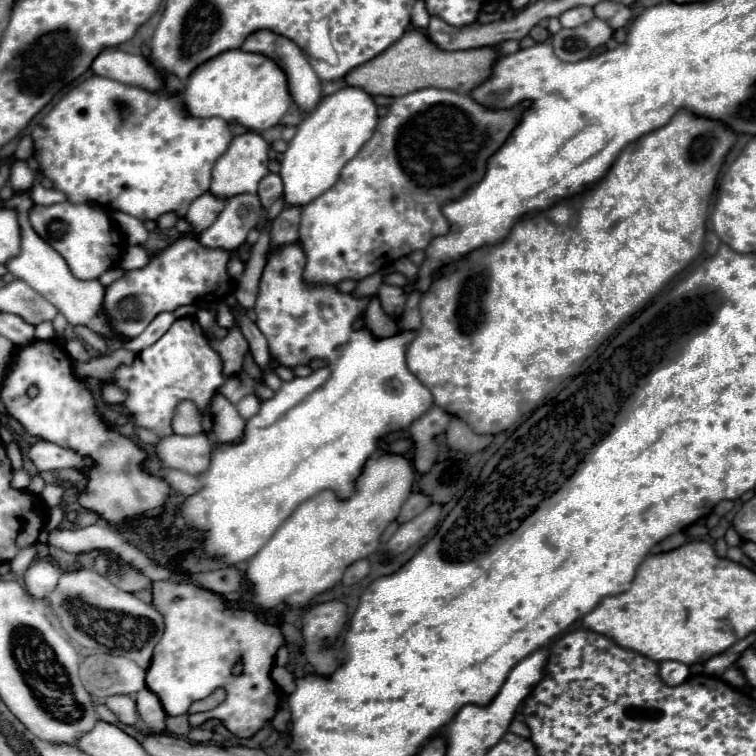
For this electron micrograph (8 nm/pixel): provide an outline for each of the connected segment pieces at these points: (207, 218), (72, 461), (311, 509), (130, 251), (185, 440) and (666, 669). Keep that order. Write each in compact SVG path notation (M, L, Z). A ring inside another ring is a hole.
M210 193L200 195L188 209L188 213L184 215L184 219L190 223L192 233L198 235L204 229L208 229L208 225L212 225L212 221L218 217L220 209L224 209L224 199L216 199Z
M40 441L30 447L28 457L34 461L38 471L48 471L48 469L90 469L94 467L94 461L86 455L80 455L74 449L60 447L50 441Z
M384 455L368 459L364 473L356 481L356 493L340 501L332 491L320 491L304 501L274 533L274 537L256 553L244 571L252 585L252 603L262 609L274 609L286 603L294 609L306 607L316 595L332 589L344 575L344 569L358 559L366 559L380 545L380 535L396 519L402 503L412 491L414 475L408 459Z
M132 245L132 247L126 249L126 253L124 253L124 257L122 257L122 267L124 267L126 271L130 271L130 269L140 269L140 267L144 267L144 265L150 263L150 257L152 257L152 255L150 255L142 245Z
M204 433L170 435L156 443L156 455L162 467L180 469L190 475L200 475L208 469L212 445Z
M662 661L660 663L660 677L666 685L680 685L688 679L690 667L680 661Z

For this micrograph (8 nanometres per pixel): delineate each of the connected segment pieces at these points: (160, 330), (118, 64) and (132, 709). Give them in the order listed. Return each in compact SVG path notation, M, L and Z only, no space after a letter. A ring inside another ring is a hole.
M158 313L154 317L154 321L138 337L124 341L122 347L128 351L134 351L134 353L140 353L140 349L146 349L148 345L156 343L168 331L172 321L174 321L174 313Z
M104 49L104 53L100 53L100 57L96 57L96 61L92 63L92 71L96 75L146 89L150 93L164 89L164 79L144 57L124 53L120 49Z
M112 695L104 701L104 705L118 717L120 723L124 725L134 725L138 721L136 713L136 703L128 695Z

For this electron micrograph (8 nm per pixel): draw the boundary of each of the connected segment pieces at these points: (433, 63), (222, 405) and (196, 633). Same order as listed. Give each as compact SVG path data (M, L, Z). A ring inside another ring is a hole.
M412 29L406 31L400 41L390 45L384 53L376 55L372 61L352 69L344 79L350 87L360 87L368 95L384 95L384 97L402 97L404 93L412 93L416 89L438 87L450 89L462 95L468 95L472 87L480 85L490 77L492 65L498 53L492 47L466 49L466 51L442 51L438 49L424 33Z
M216 395L212 401L212 419L214 419L214 435L218 441L236 441L240 433L244 433L244 419L240 417L236 405L232 405L224 395Z
M156 581L152 587L154 607L164 613L166 631L160 645L154 649L152 665L146 673L146 685L154 691L168 715L188 713L190 705L208 697L216 689L226 691L222 705L206 713L190 715L190 725L196 727L206 719L220 719L234 735L252 737L278 709L280 691L270 679L274 655L284 637L278 627L258 621L250 611L234 611L224 601L206 589L194 585L176 585ZM236 661L244 661L244 671L232 675Z

